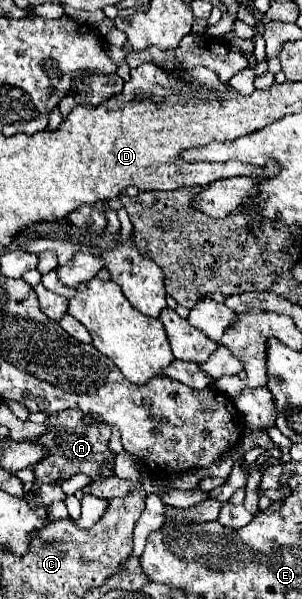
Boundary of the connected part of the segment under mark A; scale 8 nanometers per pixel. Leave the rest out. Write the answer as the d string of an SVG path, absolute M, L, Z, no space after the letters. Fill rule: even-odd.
M65 409L61 413L55 413L55 415L47 417L47 421L45 421L47 433L43 433L41 437L35 439L37 445L41 445L41 447L47 449L47 455L37 465L31 467L37 481L55 485L59 479L69 479L69 477L73 477L77 473L83 473L83 475L87 475L91 479L91 495L95 495L95 497L103 497L103 499L127 497L129 493L133 493L133 489L141 489L147 495L153 493L157 496L162 496L164 494L163 488L157 486L157 483L154 483L153 479L151 481L150 477L145 475L145 473L142 473L142 479L139 483L127 481L127 479L119 479L115 475L101 477L103 467L109 465L113 469L115 457L117 457L109 449L111 427L103 425L103 423L91 423L91 425L87 425L83 421L83 417L85 415L81 413L81 409Z

